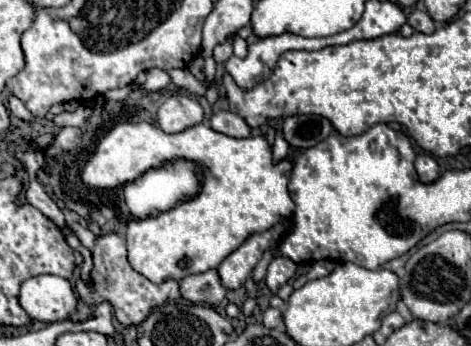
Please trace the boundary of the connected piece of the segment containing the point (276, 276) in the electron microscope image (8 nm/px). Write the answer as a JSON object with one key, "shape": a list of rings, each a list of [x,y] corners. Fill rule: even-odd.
{"shape":[[[274,257],[268,265],[268,273],[266,273],[266,285],[270,287],[272,293],[276,293],[284,283],[288,283],[294,277],[296,265],[292,259],[288,257]]]}

